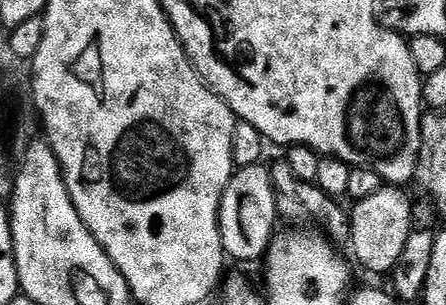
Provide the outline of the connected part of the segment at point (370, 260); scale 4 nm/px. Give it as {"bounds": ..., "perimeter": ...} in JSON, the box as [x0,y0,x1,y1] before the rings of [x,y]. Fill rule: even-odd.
{"bounds":[349,186,414,275],"perimeter":[[[383,186],[375,194],[368,195],[367,198],[356,201],[350,209],[350,235],[349,243],[353,246],[353,254],[356,260],[373,274],[388,275],[392,272],[405,249],[407,238],[414,229],[413,223],[413,202],[404,193],[405,190],[397,186]]]}

